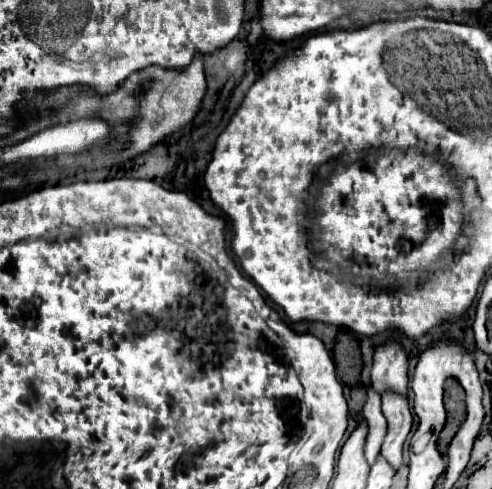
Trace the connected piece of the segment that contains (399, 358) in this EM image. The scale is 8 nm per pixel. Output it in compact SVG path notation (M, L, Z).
M386 341L374 353L372 385L378 393L390 389L406 395L408 389L408 353L398 341Z

